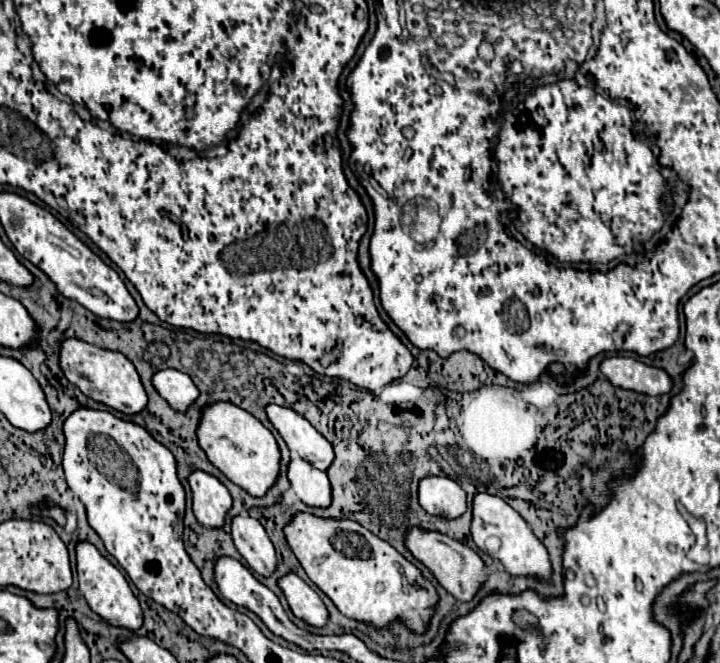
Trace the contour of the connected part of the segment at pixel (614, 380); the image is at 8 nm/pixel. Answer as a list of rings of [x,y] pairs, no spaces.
[[[605,358],[599,364],[601,376],[605,376],[615,388],[633,390],[639,394],[659,396],[671,390],[671,378],[653,366],[647,366],[635,358]]]

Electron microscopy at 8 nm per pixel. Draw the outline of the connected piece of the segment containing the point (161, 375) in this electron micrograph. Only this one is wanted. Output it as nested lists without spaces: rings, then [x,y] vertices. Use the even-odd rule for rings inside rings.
[[[165,368],[153,374],[151,378],[155,390],[171,404],[171,408],[183,412],[187,406],[199,396],[199,390],[195,388],[189,374],[179,372],[175,368]]]

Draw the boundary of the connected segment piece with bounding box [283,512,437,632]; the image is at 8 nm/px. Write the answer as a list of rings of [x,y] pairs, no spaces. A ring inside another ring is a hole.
[[[297,512],[283,528],[283,534],[309,580],[333,600],[341,614],[375,626],[387,626],[391,620],[401,618],[411,630],[425,630],[437,602],[433,584],[421,576],[415,564],[359,522]]]

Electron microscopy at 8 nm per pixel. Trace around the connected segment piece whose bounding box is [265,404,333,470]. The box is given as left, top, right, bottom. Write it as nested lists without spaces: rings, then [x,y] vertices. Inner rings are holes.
[[[267,404],[265,412],[271,424],[275,426],[275,430],[289,446],[291,454],[301,456],[303,460],[311,462],[319,470],[327,470],[327,466],[333,462],[333,448],[309,424],[309,420],[305,420],[295,410],[287,406],[277,406],[277,404]]]

